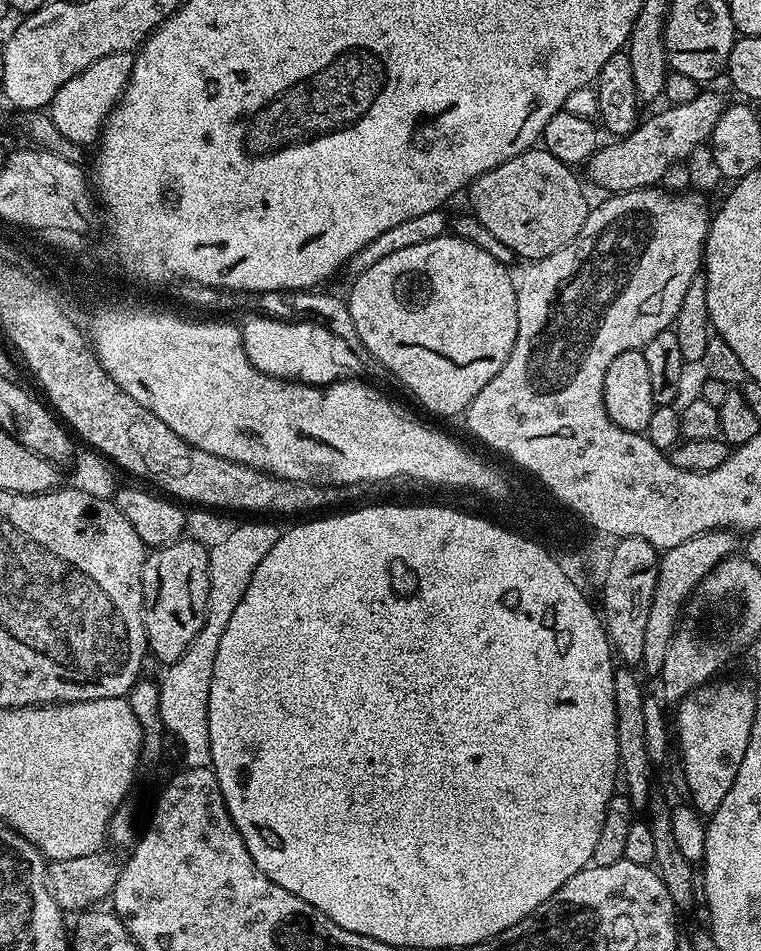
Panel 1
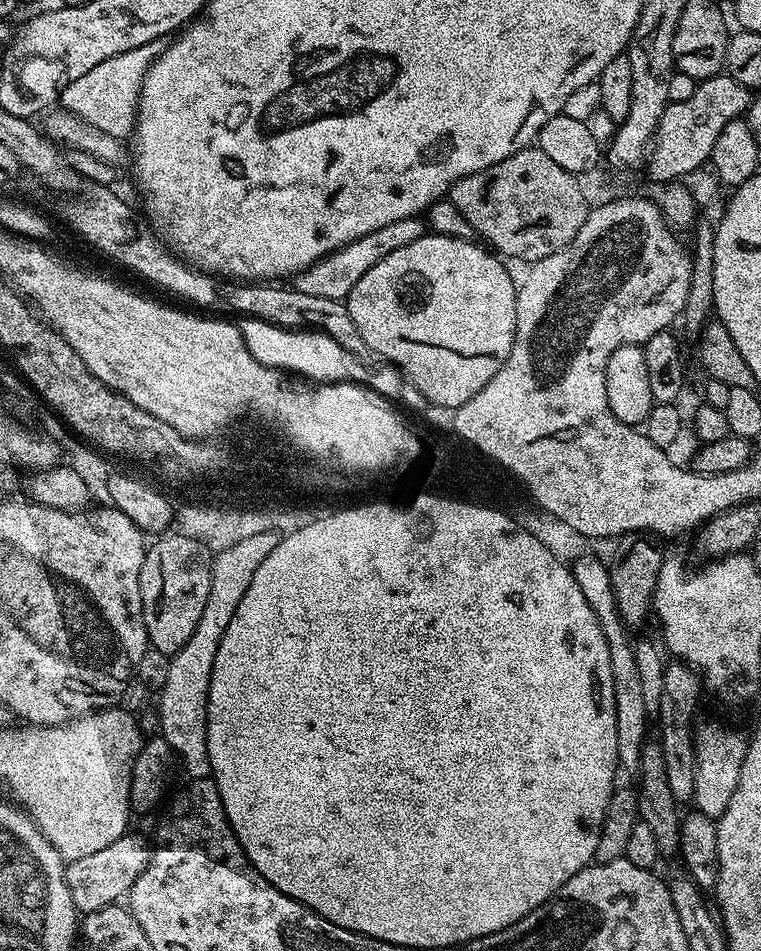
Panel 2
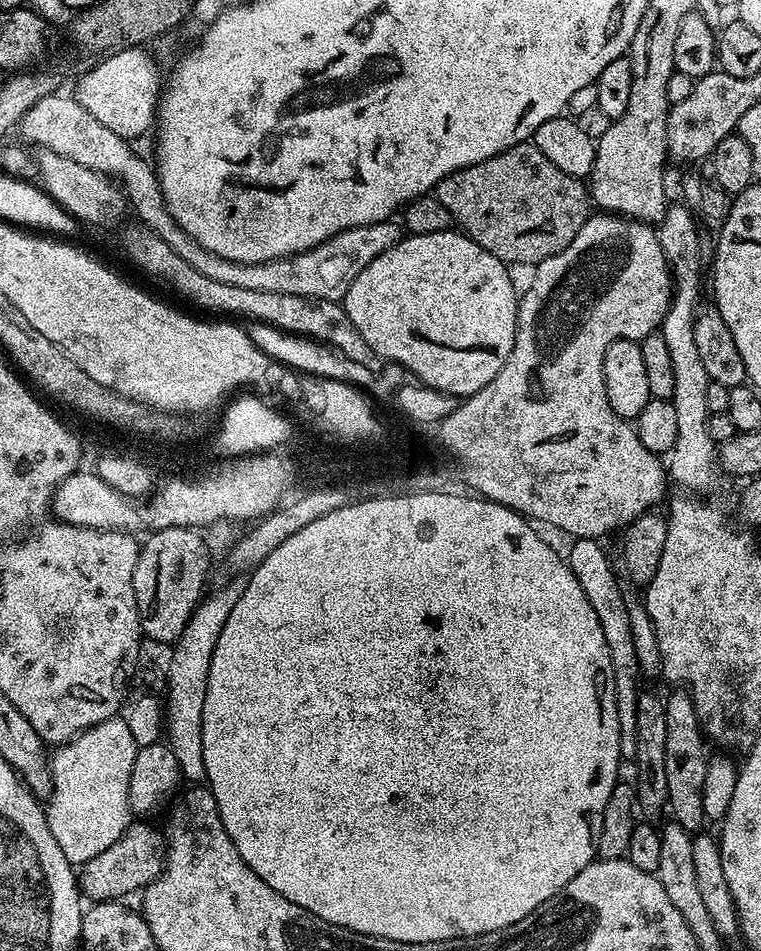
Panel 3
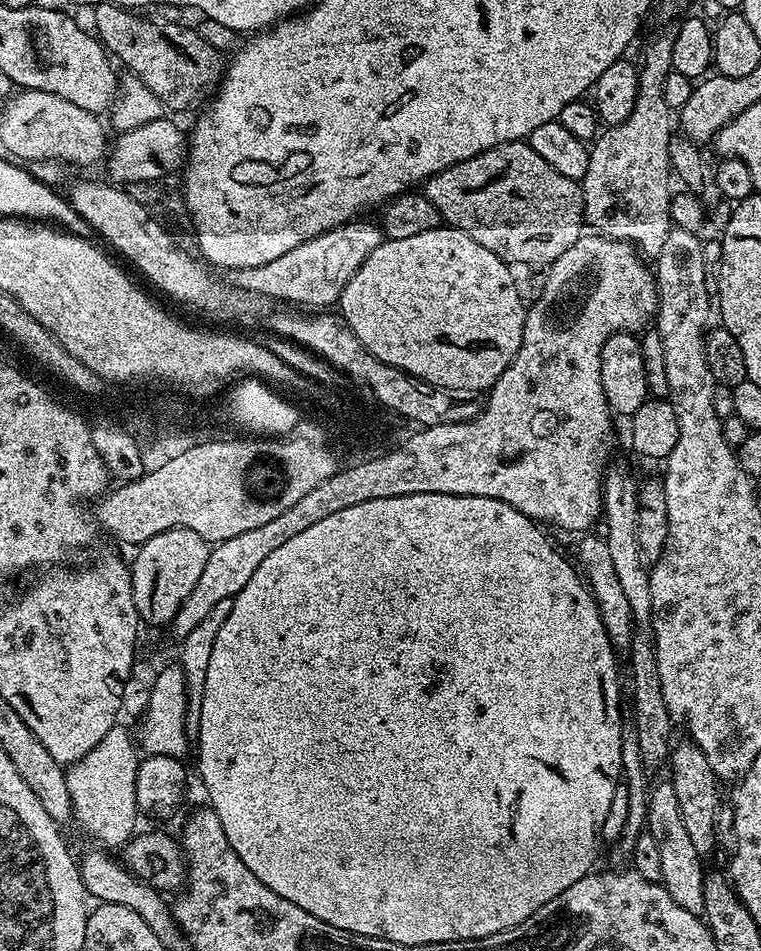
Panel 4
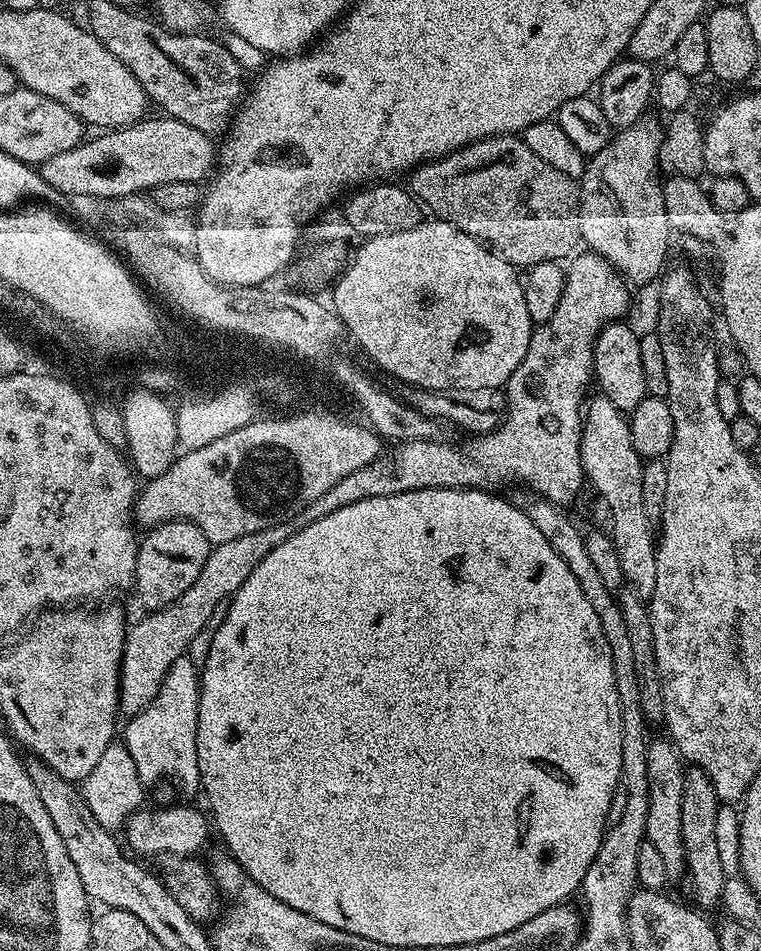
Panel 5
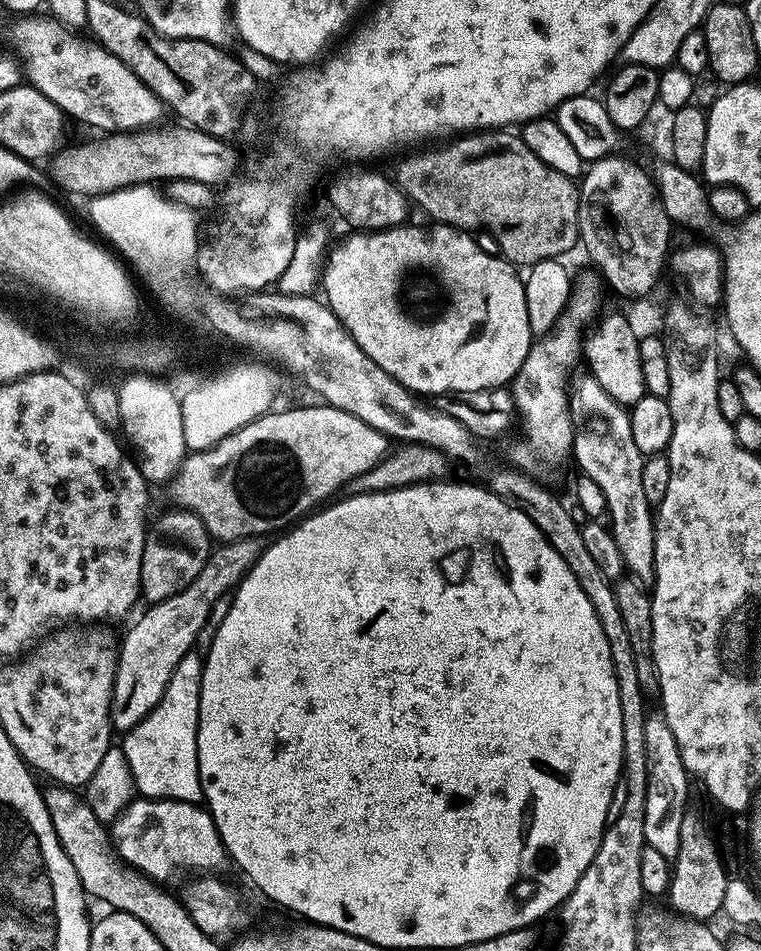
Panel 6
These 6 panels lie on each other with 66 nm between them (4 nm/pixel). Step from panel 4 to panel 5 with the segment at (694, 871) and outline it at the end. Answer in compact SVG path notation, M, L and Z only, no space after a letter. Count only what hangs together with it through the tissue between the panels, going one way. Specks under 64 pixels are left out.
M649 739L646 754L646 770L648 771L648 797L650 810L646 814L646 839L650 846L655 846L660 857L666 861L669 877L683 877L684 847L682 846L682 798L684 797L685 765L671 739Z

